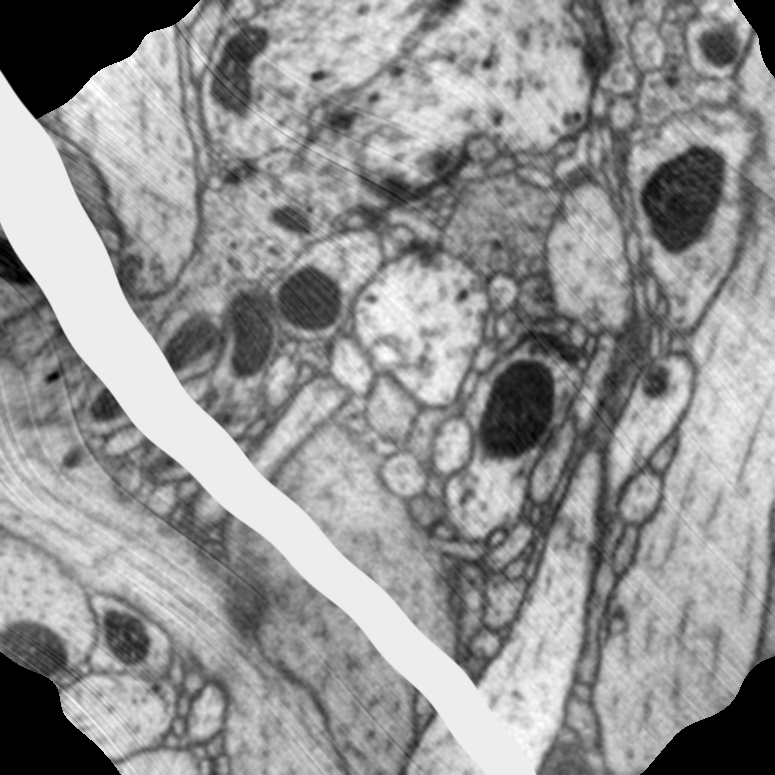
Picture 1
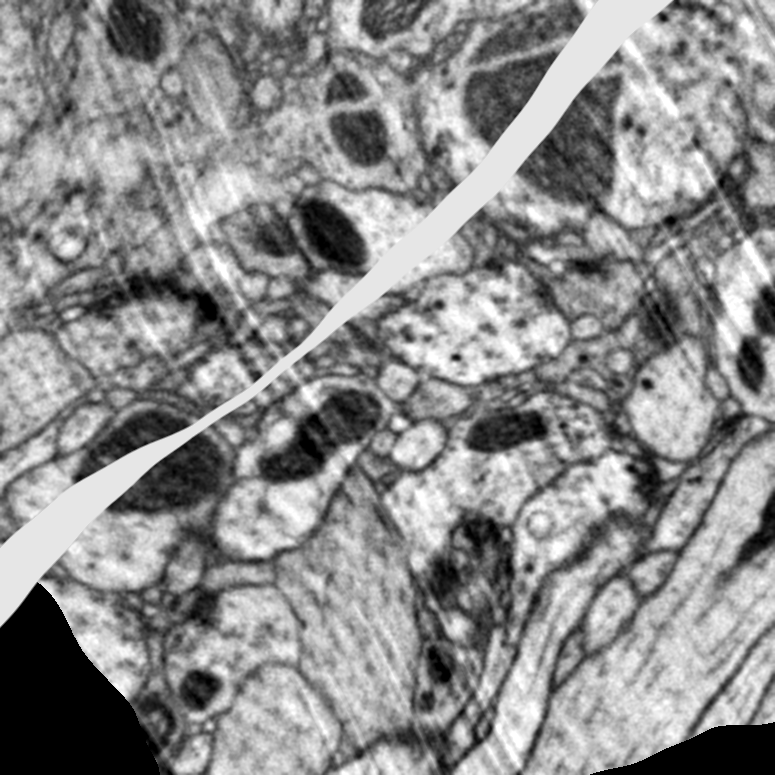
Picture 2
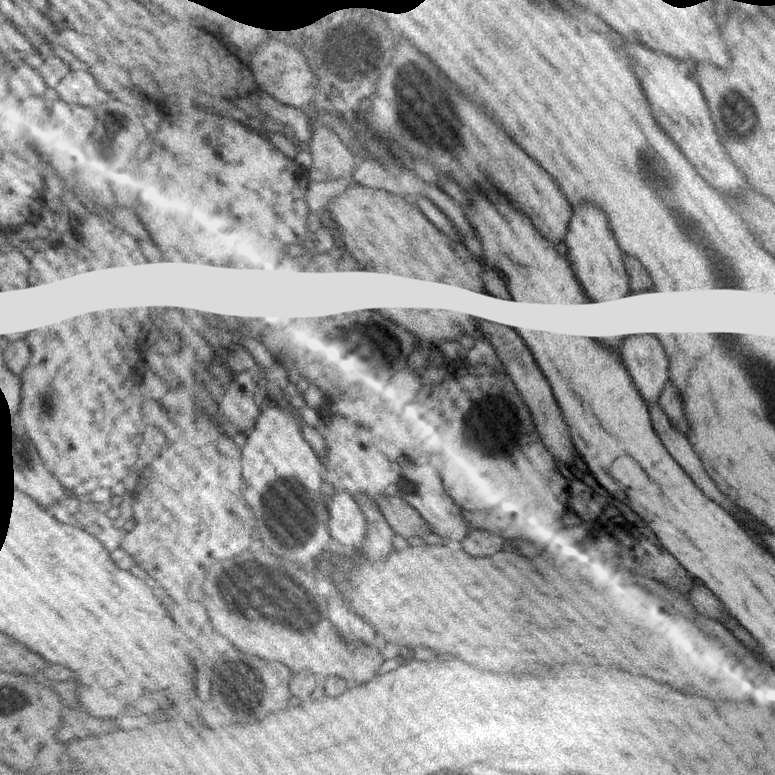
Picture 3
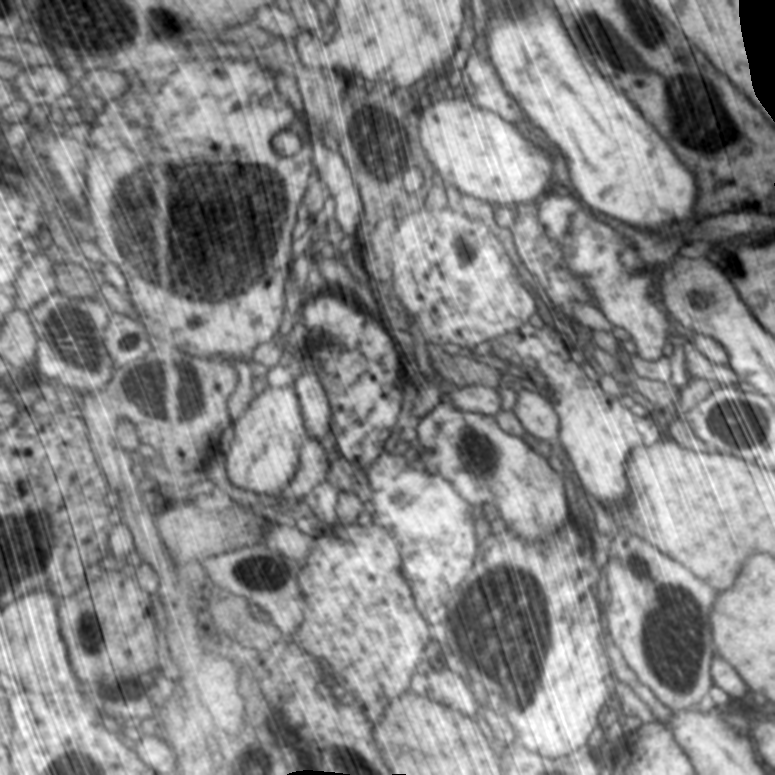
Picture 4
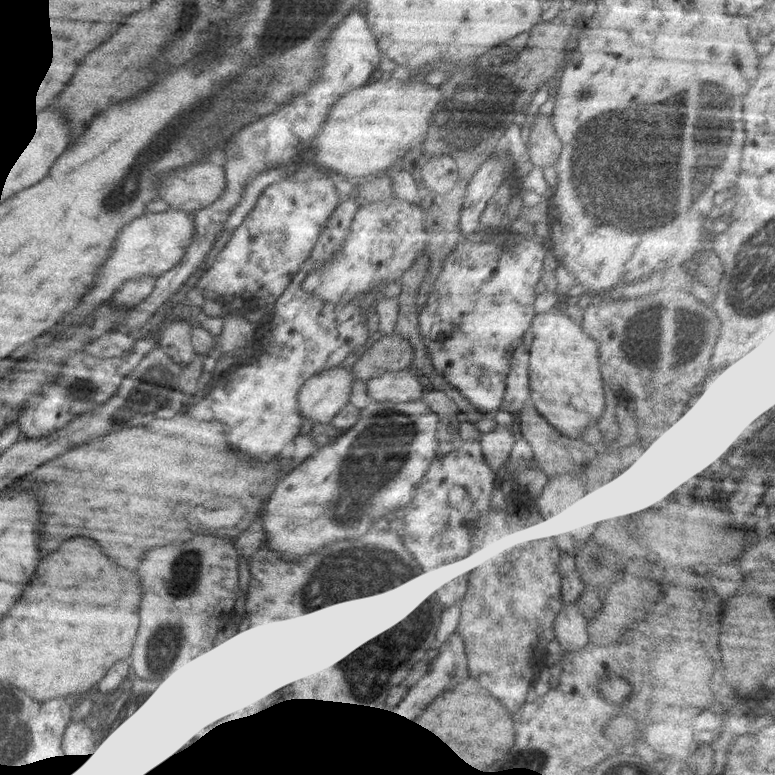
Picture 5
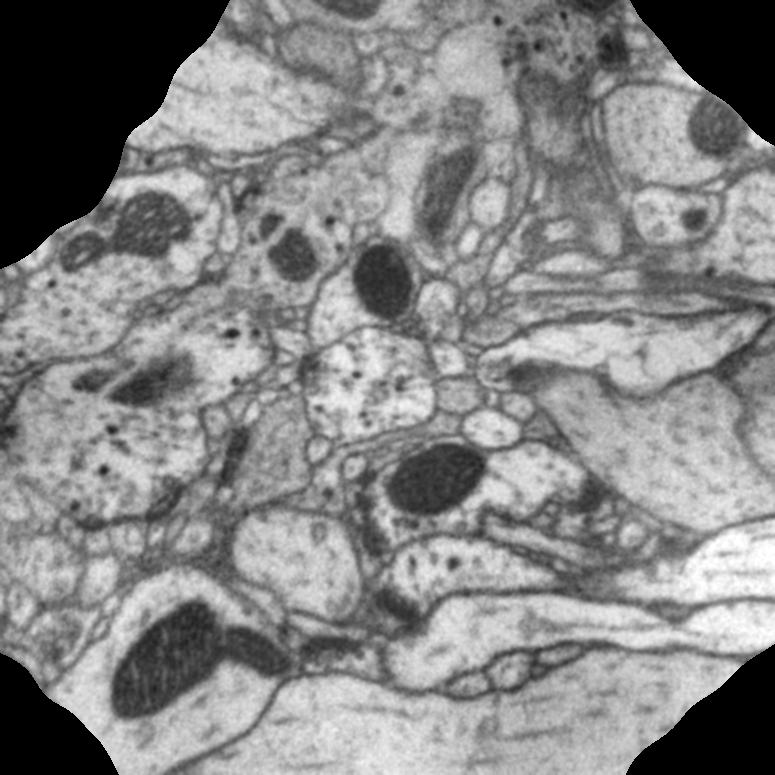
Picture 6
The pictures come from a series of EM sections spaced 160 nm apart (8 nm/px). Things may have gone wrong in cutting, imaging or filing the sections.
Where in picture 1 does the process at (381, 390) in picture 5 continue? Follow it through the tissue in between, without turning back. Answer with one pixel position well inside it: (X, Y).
(348, 365)

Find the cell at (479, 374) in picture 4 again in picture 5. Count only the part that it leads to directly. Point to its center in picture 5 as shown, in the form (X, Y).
(390, 352)

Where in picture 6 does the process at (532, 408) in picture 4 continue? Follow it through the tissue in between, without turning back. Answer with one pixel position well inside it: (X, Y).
(490, 428)

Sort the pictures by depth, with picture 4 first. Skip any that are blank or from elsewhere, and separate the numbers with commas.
4, 5, 2, 6, 1, 3

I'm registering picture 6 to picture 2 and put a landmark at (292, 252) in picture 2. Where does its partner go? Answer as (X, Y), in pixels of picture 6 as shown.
(426, 260)

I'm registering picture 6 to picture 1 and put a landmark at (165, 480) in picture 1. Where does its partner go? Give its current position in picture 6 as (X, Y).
(517, 265)

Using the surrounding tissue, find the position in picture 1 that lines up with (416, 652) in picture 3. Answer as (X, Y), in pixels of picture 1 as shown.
(195, 521)

